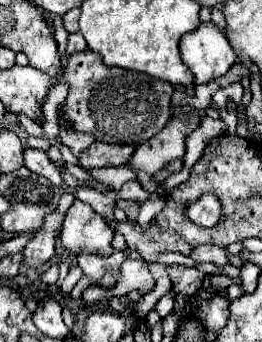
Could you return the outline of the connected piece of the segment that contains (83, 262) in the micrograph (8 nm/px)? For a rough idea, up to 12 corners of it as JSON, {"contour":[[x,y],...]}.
{"contour":[[129,250],[111,256],[79,254],[77,264],[91,280],[105,274],[119,278],[121,264],[129,258]]}

